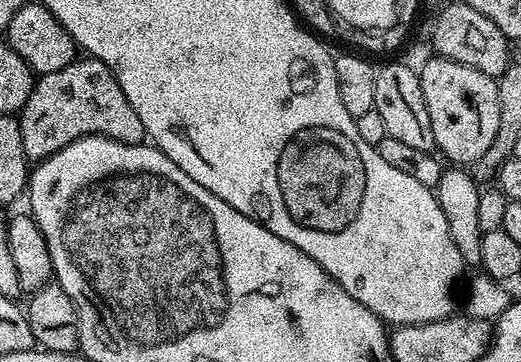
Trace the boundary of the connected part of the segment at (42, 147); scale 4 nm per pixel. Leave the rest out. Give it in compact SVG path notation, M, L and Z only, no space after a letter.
M90 57L76 58L65 69L57 69L57 73L38 76L29 101L25 101L17 118L21 145L31 161L48 159L84 135L106 135L122 143L142 143L145 139L141 117L129 105L129 97L117 85L117 77L101 60Z

